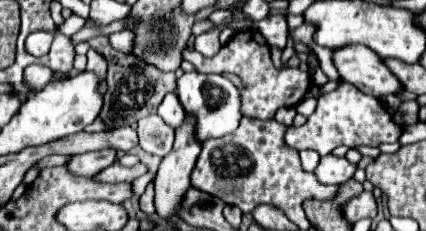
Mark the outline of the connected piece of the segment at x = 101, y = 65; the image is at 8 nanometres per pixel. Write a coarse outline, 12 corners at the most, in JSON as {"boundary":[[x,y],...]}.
{"boundary":[[88,50],[86,70],[106,76],[106,58]]}

